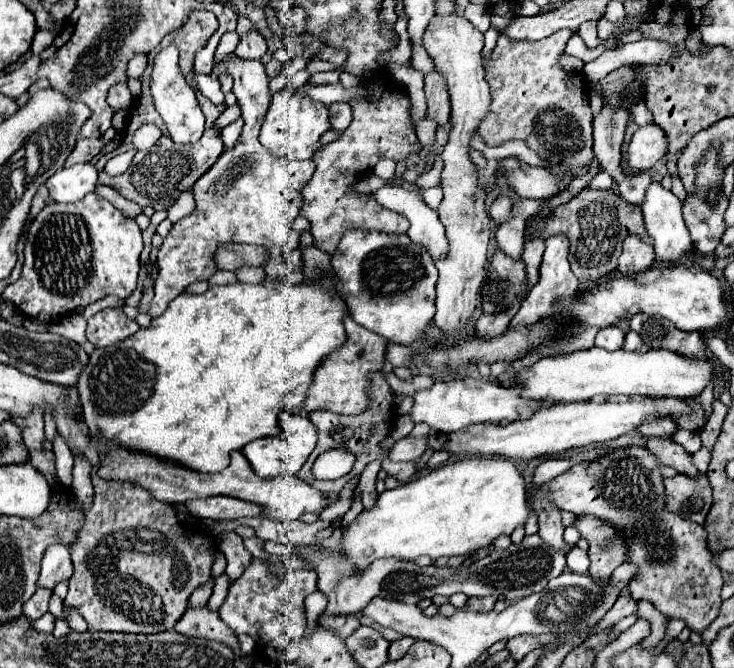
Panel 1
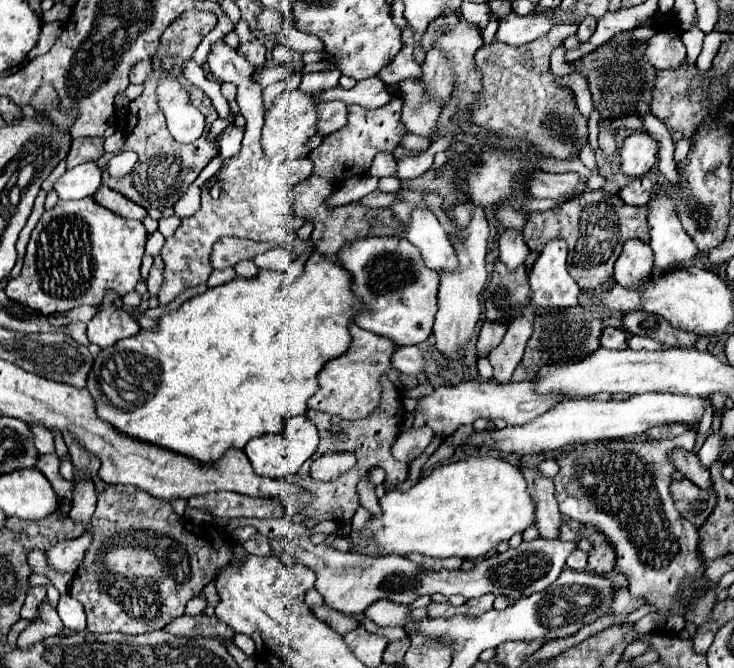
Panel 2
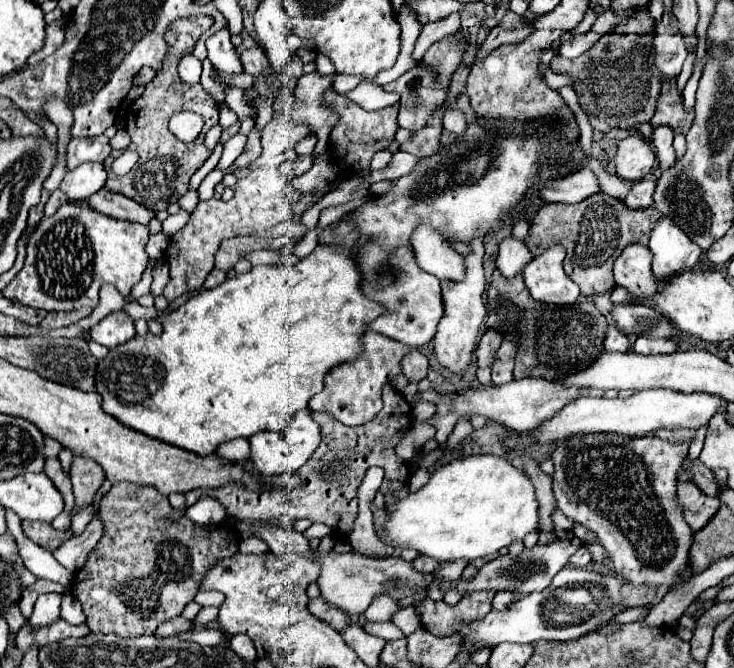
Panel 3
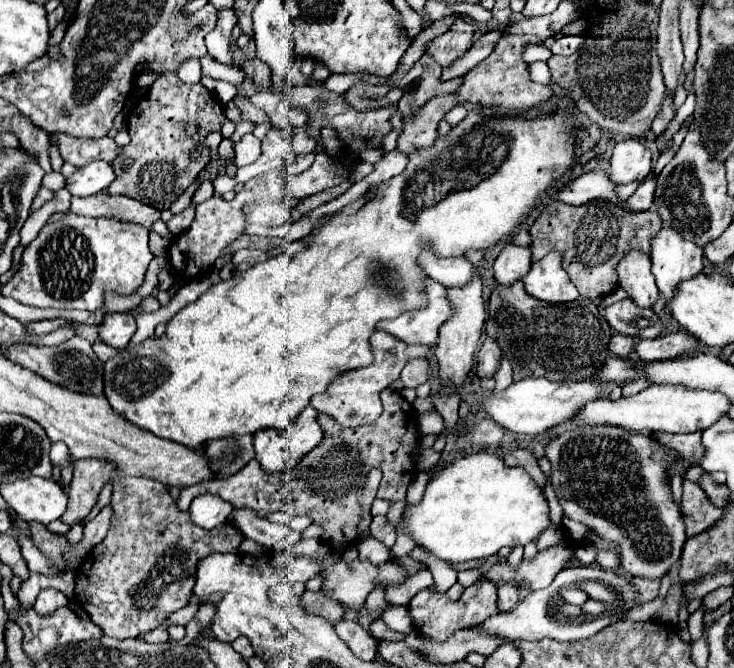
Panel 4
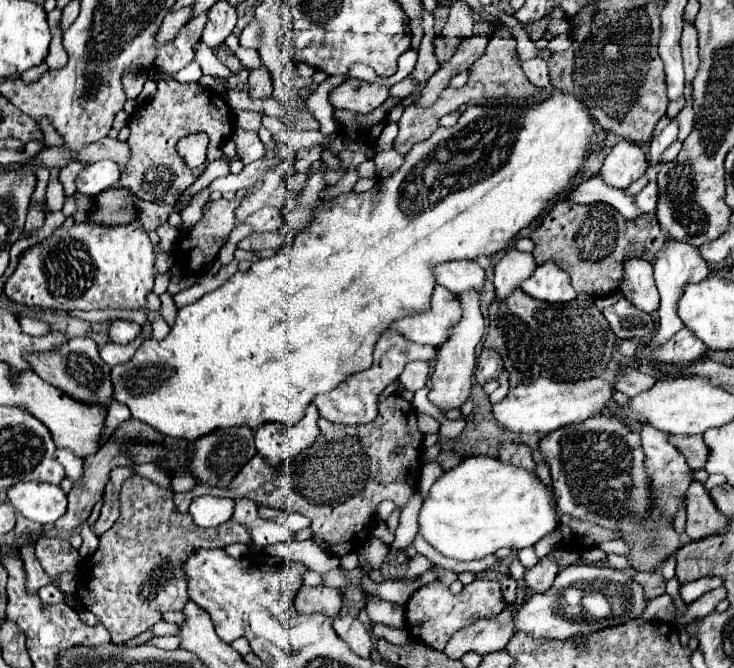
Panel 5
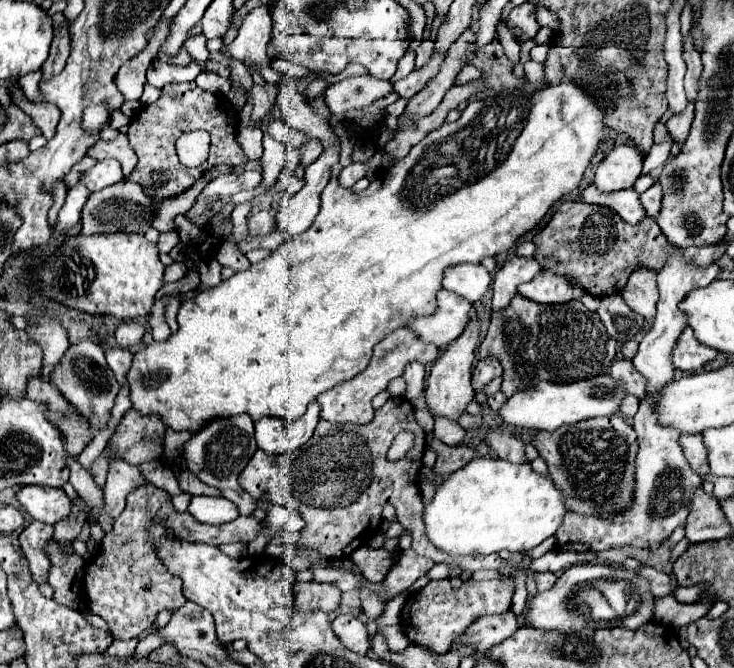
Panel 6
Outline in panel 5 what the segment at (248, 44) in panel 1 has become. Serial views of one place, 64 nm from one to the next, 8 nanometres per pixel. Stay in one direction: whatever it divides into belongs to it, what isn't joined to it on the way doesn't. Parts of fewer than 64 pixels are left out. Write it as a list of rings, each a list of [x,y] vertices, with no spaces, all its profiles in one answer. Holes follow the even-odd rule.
[[[264,68],[250,72],[250,98],[252,100],[270,98],[272,90],[274,90],[272,78],[270,78],[270,74]]]

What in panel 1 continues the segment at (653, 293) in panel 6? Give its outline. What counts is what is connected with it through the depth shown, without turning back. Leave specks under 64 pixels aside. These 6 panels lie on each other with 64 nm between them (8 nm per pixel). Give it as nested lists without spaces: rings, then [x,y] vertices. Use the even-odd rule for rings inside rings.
[[[628,236],[618,260],[618,272],[626,278],[632,278],[648,270],[652,262],[654,262],[654,248],[642,242],[638,236]]]

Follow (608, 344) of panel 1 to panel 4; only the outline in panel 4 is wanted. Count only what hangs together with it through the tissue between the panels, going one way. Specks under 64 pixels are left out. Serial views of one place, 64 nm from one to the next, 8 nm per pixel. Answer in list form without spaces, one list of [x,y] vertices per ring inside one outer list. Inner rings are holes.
[[[614,334],[612,336],[612,340],[610,340],[610,352],[614,356],[628,358],[632,350],[634,350],[634,340],[630,336],[622,336],[622,334]]]

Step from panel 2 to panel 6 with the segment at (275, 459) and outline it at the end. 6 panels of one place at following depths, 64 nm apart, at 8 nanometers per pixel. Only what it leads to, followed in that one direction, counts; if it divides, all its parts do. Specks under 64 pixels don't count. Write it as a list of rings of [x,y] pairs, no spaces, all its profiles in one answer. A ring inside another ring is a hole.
[[[312,400],[308,404],[306,414],[300,416],[298,420],[294,420],[294,422],[284,422],[284,418],[260,418],[256,422],[256,442],[258,442],[258,448],[262,448],[268,454],[292,452],[292,450],[300,448],[312,436],[318,420],[320,420],[320,404],[316,400]]]

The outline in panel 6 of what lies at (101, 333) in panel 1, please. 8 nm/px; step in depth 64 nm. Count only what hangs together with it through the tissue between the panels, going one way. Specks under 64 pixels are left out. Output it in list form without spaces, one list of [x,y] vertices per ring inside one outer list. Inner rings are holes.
[[[126,320],[126,322],[122,322],[122,324],[118,326],[118,330],[116,330],[116,342],[118,342],[122,348],[140,346],[144,334],[146,334],[146,326],[144,326],[144,324],[134,322],[134,320]]]

